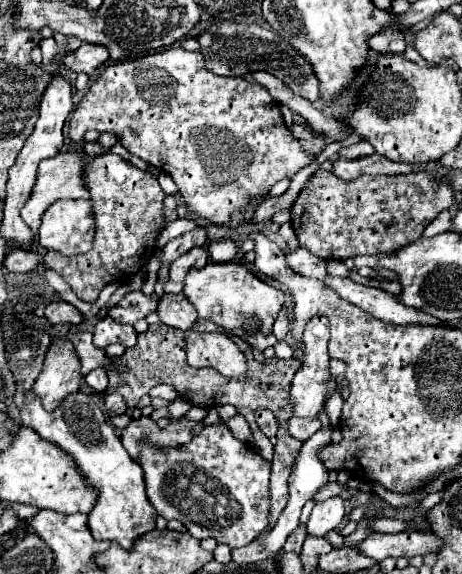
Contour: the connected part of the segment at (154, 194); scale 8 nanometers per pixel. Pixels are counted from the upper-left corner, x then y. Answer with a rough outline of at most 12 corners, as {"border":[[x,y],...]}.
{"border":[[119,155],[83,161],[93,249],[43,255],[73,293],[139,273],[165,193]]}

